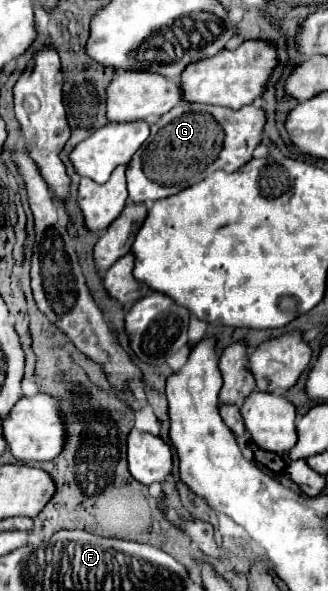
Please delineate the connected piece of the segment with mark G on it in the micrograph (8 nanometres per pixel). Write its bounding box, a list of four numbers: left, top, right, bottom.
[127,103,265,203]

